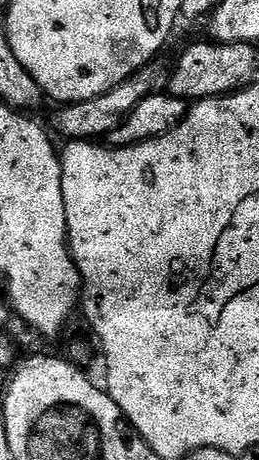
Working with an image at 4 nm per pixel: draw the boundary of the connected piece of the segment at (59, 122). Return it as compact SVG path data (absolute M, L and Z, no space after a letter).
M151 61L141 67L135 75L130 75L120 85L108 89L108 93L100 93L100 97L92 97L88 101L67 103L57 108L54 115L54 127L66 141L98 141L108 137L112 129L116 129L136 109L136 105L144 97L157 95L167 86L168 67L159 61Z

